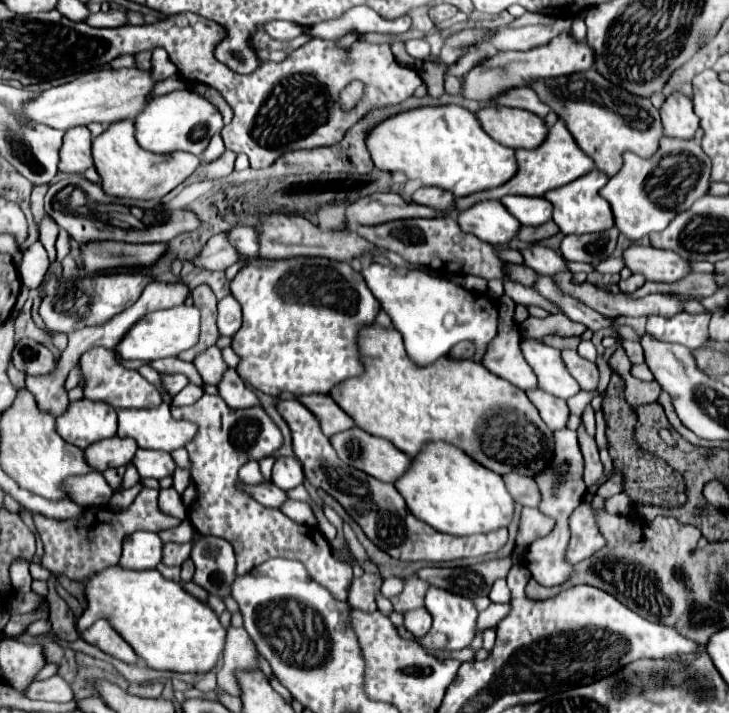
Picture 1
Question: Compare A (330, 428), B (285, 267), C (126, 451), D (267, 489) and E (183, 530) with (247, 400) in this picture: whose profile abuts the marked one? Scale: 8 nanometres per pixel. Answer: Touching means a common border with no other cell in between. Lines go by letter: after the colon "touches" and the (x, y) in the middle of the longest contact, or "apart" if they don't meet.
A: apart
B: touches (243, 380)
C: apart
D: apart
E: apart

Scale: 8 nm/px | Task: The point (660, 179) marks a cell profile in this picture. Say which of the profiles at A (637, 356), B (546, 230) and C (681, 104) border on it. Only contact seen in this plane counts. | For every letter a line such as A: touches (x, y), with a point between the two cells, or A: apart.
A: apart
B: apart
C: touches (677, 138)

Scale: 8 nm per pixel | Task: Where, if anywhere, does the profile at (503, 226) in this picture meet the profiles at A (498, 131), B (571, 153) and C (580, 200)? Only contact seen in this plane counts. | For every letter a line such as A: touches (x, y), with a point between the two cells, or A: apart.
A: apart
B: touches (478, 202)
C: apart

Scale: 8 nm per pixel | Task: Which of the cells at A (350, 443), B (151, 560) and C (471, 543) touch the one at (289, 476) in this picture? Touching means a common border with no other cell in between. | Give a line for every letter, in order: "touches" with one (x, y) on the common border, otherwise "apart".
A: apart
B: apart
C: touches (300, 464)

